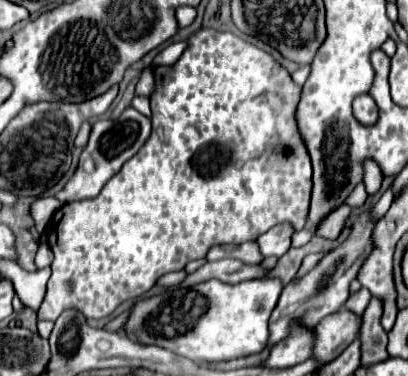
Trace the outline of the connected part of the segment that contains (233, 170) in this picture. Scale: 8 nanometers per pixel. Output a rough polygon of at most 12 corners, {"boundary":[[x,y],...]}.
{"boundary":[[201,28],[153,132],[61,206],[37,312],[105,318],[217,244],[301,230],[289,72]]}

